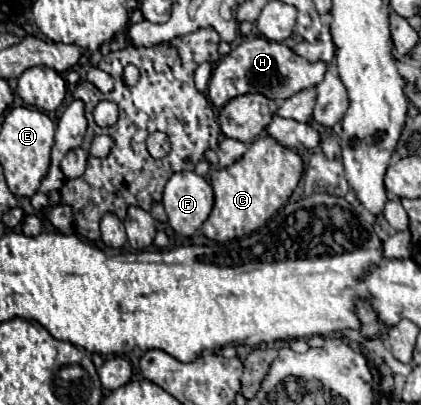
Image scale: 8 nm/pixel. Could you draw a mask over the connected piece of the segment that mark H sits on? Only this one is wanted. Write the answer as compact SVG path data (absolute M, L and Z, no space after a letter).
M266 38L244 40L216 64L212 78L208 82L210 100L216 108L222 108L228 100L252 92L252 94L264 94L266 98L270 98L274 102L280 102L280 100L294 96L296 92L300 92L304 88L310 88L310 86L316 86L318 82L322 82L322 76L326 74L328 66L330 64L322 62L322 60L308 62L306 58L298 56L292 48L288 48L282 42L270 42Z

